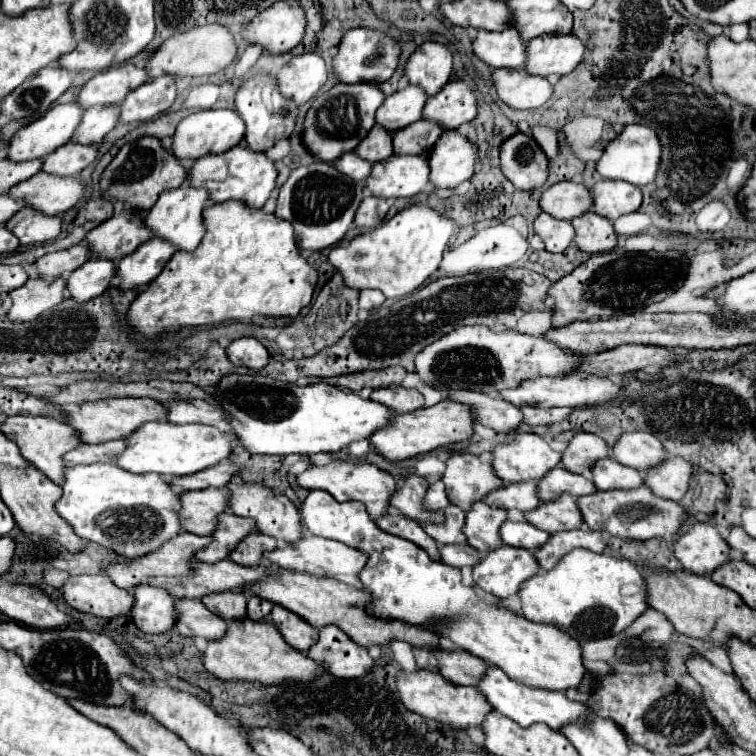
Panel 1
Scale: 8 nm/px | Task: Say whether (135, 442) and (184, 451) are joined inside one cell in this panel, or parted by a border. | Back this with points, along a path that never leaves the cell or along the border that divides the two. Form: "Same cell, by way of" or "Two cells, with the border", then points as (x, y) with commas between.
Same cell, by way of (158, 443)

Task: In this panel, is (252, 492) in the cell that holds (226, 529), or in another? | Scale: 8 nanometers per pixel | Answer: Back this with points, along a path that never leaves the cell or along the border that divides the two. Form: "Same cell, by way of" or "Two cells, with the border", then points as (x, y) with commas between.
Two cells, with the border (228, 511), (232, 512), (234, 515), (240, 517), (247, 517), (251, 520), (254, 520), (257, 530)

